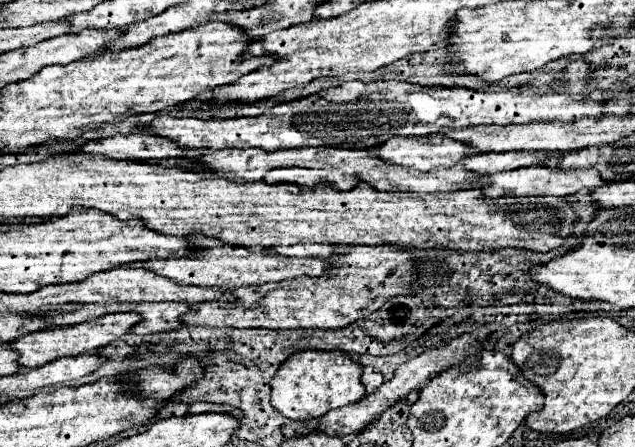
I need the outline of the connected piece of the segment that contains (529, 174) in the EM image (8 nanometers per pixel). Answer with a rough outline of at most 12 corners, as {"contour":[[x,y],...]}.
{"contour":[[528,165],[498,173],[484,195],[574,195],[604,185],[596,169]]}

